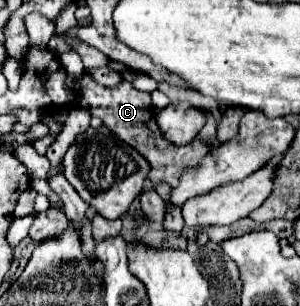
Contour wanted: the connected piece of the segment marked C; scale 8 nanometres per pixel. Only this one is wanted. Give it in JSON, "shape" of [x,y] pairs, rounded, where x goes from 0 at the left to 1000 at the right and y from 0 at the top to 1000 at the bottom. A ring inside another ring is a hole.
{"shape":[[[280,245],[253,265],[253,291],[273,317],[287,317],[300,330],[307,382],[340,389],[340,402],[360,422],[373,422],[433,480],[460,487],[460,500],[473,500],[473,513],[487,513],[487,526],[500,526],[493,592],[507,592],[513,611],[527,598],[560,598],[567,611],[593,605],[593,578],[600,578],[607,552],[660,539],[667,520],[693,500],[693,474],[680,461],[667,461],[660,448],[647,461],[633,461],[633,474],[613,474],[613,480],[593,480],[593,474],[573,474],[567,461],[553,461],[553,448],[540,448],[540,435],[520,408],[500,304],[453,297],[440,284],[440,271],[427,271],[427,265],[407,265],[400,278],[380,278],[380,284],[347,284],[347,278],[320,271],[313,258],[300,258],[293,245]]]}

